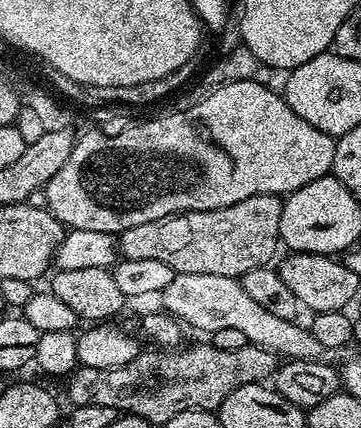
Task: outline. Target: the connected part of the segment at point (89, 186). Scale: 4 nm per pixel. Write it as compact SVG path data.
M241 81L240 83L228 83L208 99L196 103L196 107L191 109L178 109L170 113L167 117L158 117L155 121L142 121L139 125L130 125L127 129L122 129L119 133L114 133L109 137L106 133L86 133L79 136L74 142L72 155L68 155L68 163L52 175L52 179L47 183L45 193L47 203L45 208L49 209L61 225L67 230L79 229L80 231L104 231L115 235L122 233L128 227L137 227L140 223L152 223L156 219L170 217L173 213L191 213L192 211L212 211L220 207L232 207L232 203L240 203L244 199L252 199L252 195L289 195L295 193L300 187L312 183L312 179L320 179L327 176L334 167L334 142L335 138L328 136L324 131L312 127L292 107L288 107L285 96L281 92L273 93L270 85L261 85L251 81Z

